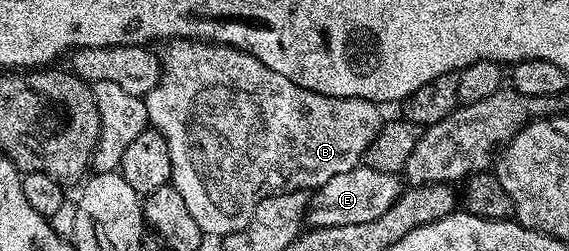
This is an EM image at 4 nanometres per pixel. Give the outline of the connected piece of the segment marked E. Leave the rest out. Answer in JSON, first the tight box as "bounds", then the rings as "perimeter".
{"bounds":[305,163,401,229],"perimeter":[[[362,163],[353,171],[345,171],[342,175],[333,175],[333,179],[329,179],[329,183],[325,183],[310,194],[305,218],[306,224],[320,229],[321,227],[341,227],[349,223],[370,223],[372,219],[378,219],[380,215],[385,215],[385,211],[389,211],[389,207],[393,207],[393,203],[399,198],[401,192],[399,181],[400,178],[396,174],[373,171],[373,167]]]}

